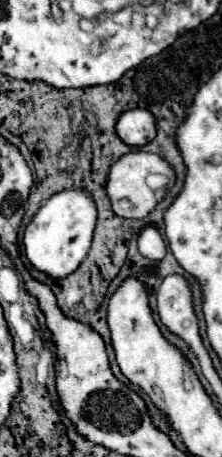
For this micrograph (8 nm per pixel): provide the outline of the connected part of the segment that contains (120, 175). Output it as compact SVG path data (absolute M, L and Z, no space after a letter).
M136 151L136 153L128 153L124 157L120 157L108 171L108 183L104 185L106 189L106 195L110 199L110 207L112 211L118 215L118 217L124 217L124 219L142 219L146 217L154 205L166 195L166 189L158 189L158 191L152 191L148 185L146 185L146 175L148 173L162 173L166 175L170 181L174 181L174 171L172 167L156 153L144 153L144 151Z

